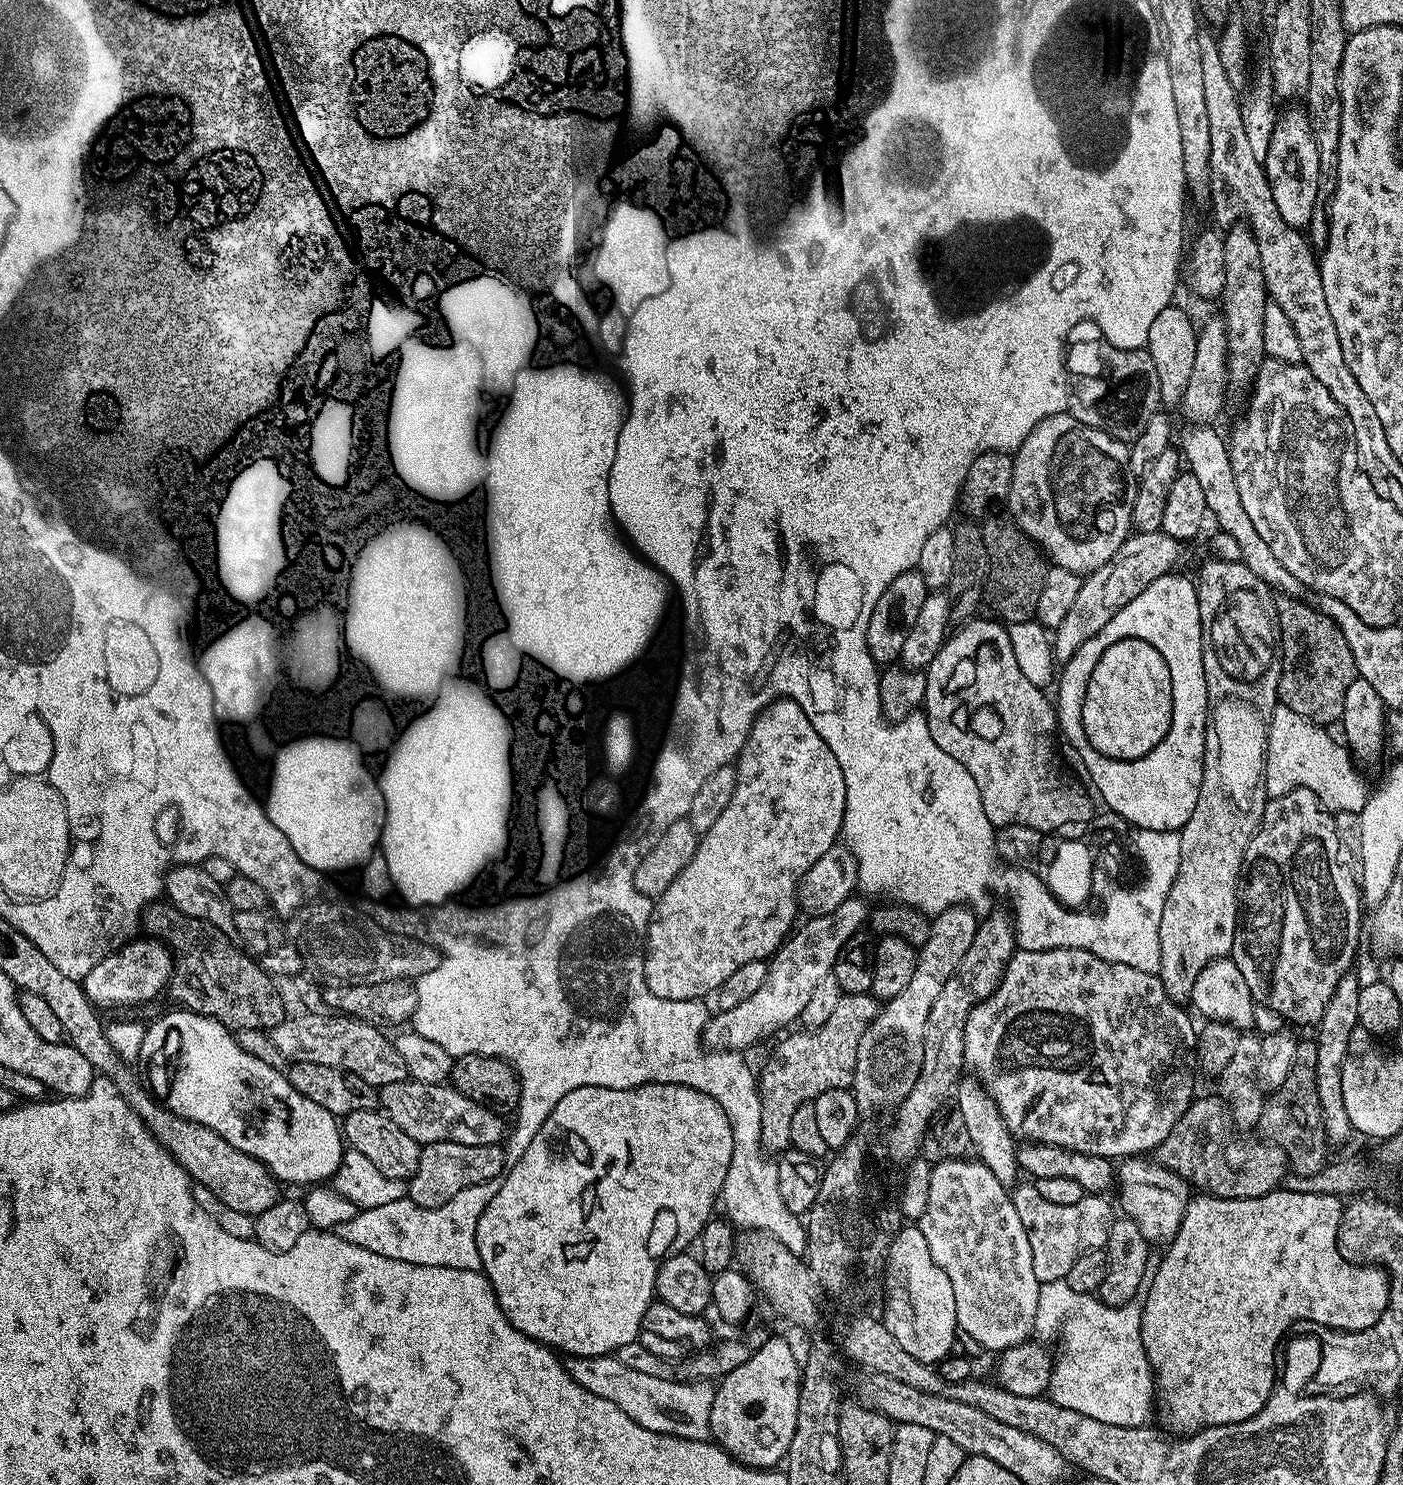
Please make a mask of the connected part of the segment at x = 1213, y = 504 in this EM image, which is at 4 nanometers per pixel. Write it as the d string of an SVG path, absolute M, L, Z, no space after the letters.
M1192 422L1188 426L1189 428L1178 436L1182 460L1187 471L1192 472L1194 478L1198 478L1198 483L1206 494L1206 506L1211 519L1214 518L1220 523L1217 524L1219 531L1230 534L1230 538L1238 542L1243 564L1254 574L1258 574L1258 578L1262 578L1262 582L1266 582L1269 588L1285 596L1303 597L1306 592L1304 584L1298 582L1298 578L1294 578L1294 574L1290 574L1290 570L1286 570L1286 566L1282 566L1278 558L1274 558L1274 550L1266 546L1266 541L1258 535L1258 530L1254 530L1254 522L1250 522L1246 510L1242 510L1242 498L1238 498L1238 482L1234 480L1234 470L1228 457L1229 445L1226 440L1224 444L1223 438L1215 432L1217 429L1211 424Z

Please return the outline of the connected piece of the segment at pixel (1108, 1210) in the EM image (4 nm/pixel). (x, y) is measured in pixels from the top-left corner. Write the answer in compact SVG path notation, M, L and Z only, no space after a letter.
M1017 1183L1011 1189L1010 1195L1014 1202L1014 1210L1018 1210L1018 1218L1022 1218L1022 1230L1026 1230L1026 1238L1030 1238L1030 1254L1034 1258L1034 1278L1038 1278L1041 1283L1054 1282L1055 1280L1063 1280L1064 1276L1070 1270L1070 1266L1074 1266L1074 1262L1078 1262L1078 1258L1082 1258L1082 1254L1087 1252L1095 1252L1103 1249L1108 1242L1110 1234L1110 1226L1114 1219L1114 1204L1107 1199L1104 1194L1086 1194L1078 1202L1074 1202L1074 1206L1058 1206L1055 1202L1046 1202L1046 1198L1042 1198L1042 1194L1038 1194L1038 1190L1031 1183Z

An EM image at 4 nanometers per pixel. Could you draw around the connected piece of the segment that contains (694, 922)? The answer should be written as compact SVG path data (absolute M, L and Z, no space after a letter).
M781 698L772 701L767 708L763 708L752 724L750 734L746 738L744 748L735 761L734 767L736 770L734 798L730 798L726 810L722 810L722 814L718 814L718 822L714 822L714 826L710 826L710 830L706 830L699 837L694 850L694 858L690 858L690 862L686 862L682 874L678 874L678 878L674 878L674 882L670 882L670 886L666 886L662 895L655 897L652 917L648 923L644 953L644 981L655 999L696 1002L699 1001L699 996L711 997L716 989L722 986L722 982L726 982L726 978L730 978L730 974L734 974L734 970L738 970L738 966L746 966L746 962L755 960L768 960L776 949L789 938L797 923L796 888L799 886L800 880L806 874L806 870L810 870L810 866L814 866L814 862L818 862L818 858L822 858L822 854L826 854L826 850L830 850L833 844L837 843L838 837L841 835L844 826L844 807L846 806L846 782L842 778L842 766L838 766L838 758L834 758L830 746L826 746L823 736L818 734L818 730L814 730L810 718L806 718L806 714L802 710L802 706L798 706L798 702Z

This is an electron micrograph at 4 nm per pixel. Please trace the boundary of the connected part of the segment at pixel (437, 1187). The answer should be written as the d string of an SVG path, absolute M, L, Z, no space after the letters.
M449 1140L423 1145L420 1149L418 1170L407 1181L407 1199L413 1200L423 1208L437 1208L450 1202L450 1198L454 1198L454 1194L458 1194L458 1190L466 1190L470 1186L479 1184L493 1183L506 1168L502 1149L500 1144L466 1146Z

